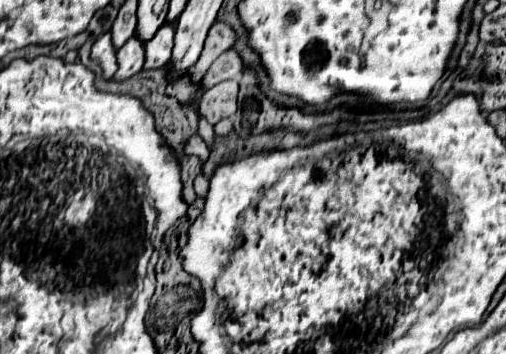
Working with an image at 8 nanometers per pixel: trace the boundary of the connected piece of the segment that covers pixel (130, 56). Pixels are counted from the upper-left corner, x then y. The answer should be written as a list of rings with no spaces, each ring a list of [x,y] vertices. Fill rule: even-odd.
[[[133,35],[117,51],[117,61],[119,61],[119,69],[115,73],[115,79],[119,79],[119,81],[129,79],[131,75],[135,75],[137,71],[143,69],[143,63],[145,63],[145,45],[141,45],[141,41],[137,41],[137,35]]]

